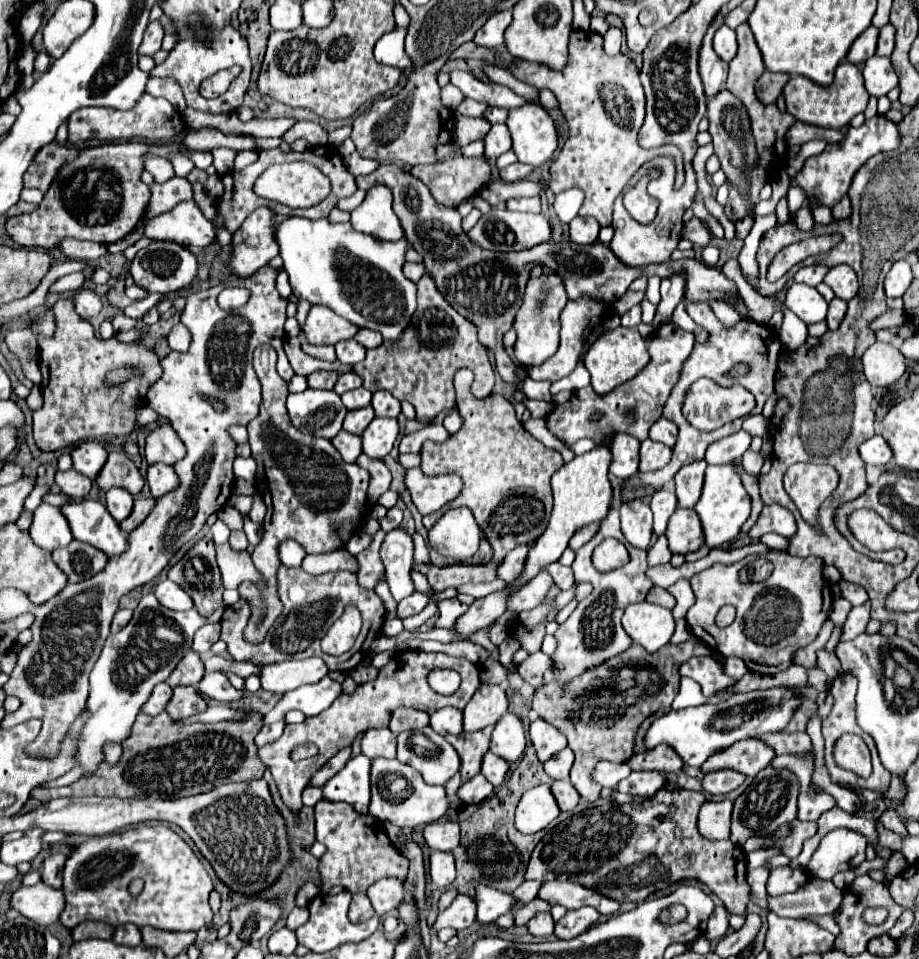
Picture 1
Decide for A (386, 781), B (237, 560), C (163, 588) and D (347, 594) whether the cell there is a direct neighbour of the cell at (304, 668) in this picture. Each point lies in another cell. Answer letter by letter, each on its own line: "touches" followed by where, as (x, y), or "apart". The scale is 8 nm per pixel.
A: apart
B: apart
C: apart
D: touches (322, 659)

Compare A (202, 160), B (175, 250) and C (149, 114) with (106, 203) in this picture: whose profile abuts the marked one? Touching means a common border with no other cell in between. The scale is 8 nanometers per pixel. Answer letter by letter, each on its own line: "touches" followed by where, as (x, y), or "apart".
A: touches (187, 156)
B: apart
C: touches (132, 139)

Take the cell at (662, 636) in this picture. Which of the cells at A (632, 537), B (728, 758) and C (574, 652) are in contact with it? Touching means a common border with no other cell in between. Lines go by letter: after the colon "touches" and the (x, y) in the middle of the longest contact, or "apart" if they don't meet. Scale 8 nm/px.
A: apart
B: apart
C: touches (622, 616)

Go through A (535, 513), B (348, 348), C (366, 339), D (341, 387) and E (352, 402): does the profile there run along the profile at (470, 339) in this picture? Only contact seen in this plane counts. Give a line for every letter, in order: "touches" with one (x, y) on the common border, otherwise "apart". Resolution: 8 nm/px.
A: touches (470, 386)
B: touches (362, 360)
C: touches (376, 346)
D: touches (359, 376)
E: touches (367, 389)

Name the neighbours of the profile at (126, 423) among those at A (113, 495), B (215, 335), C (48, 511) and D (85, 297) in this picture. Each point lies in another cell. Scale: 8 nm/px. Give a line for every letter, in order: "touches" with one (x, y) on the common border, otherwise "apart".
A: apart
B: touches (154, 380)
C: apart
D: touches (75, 309)

